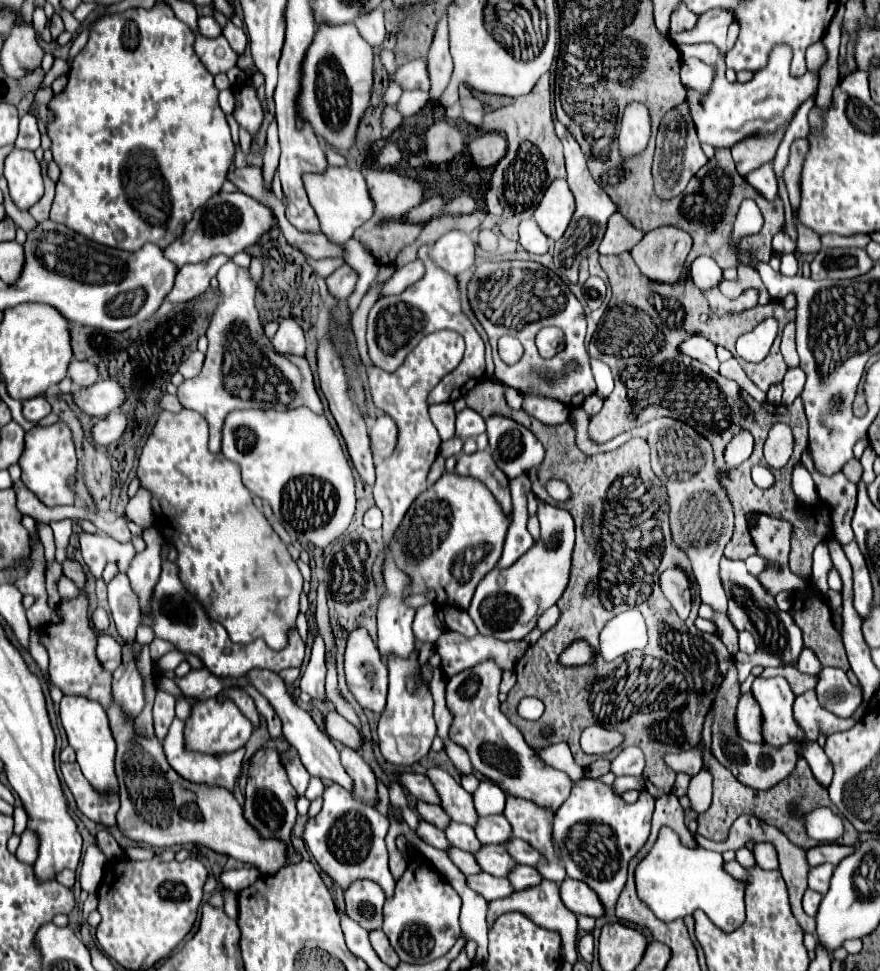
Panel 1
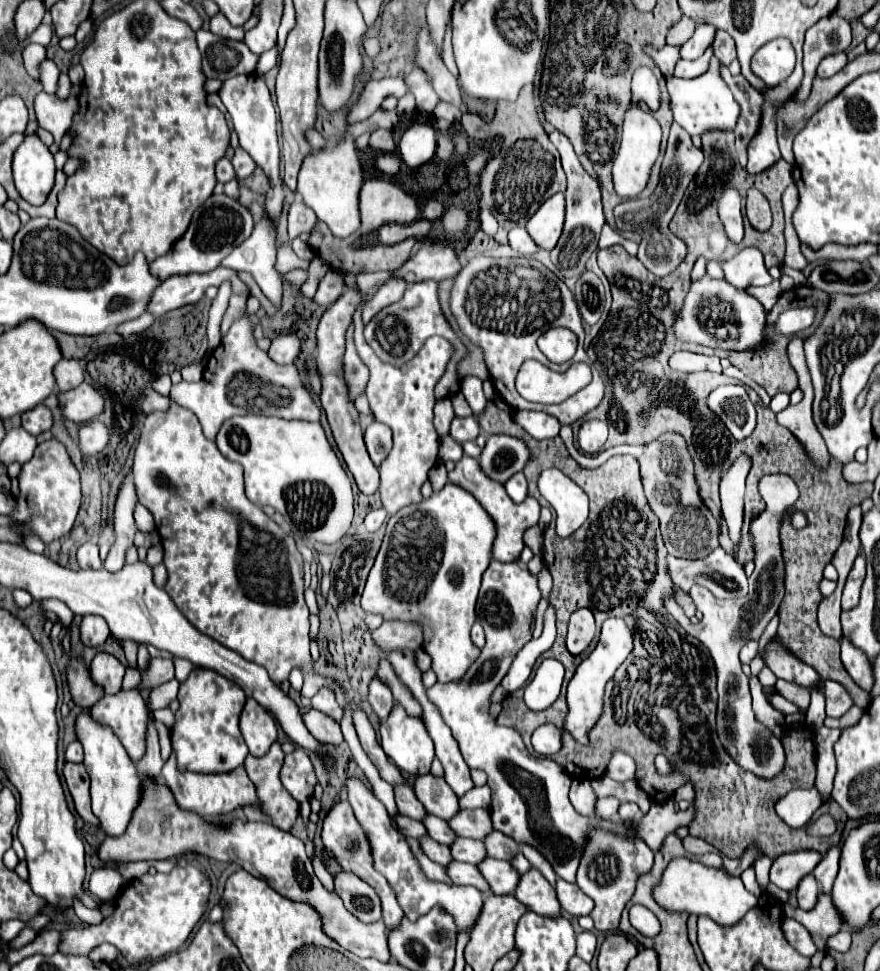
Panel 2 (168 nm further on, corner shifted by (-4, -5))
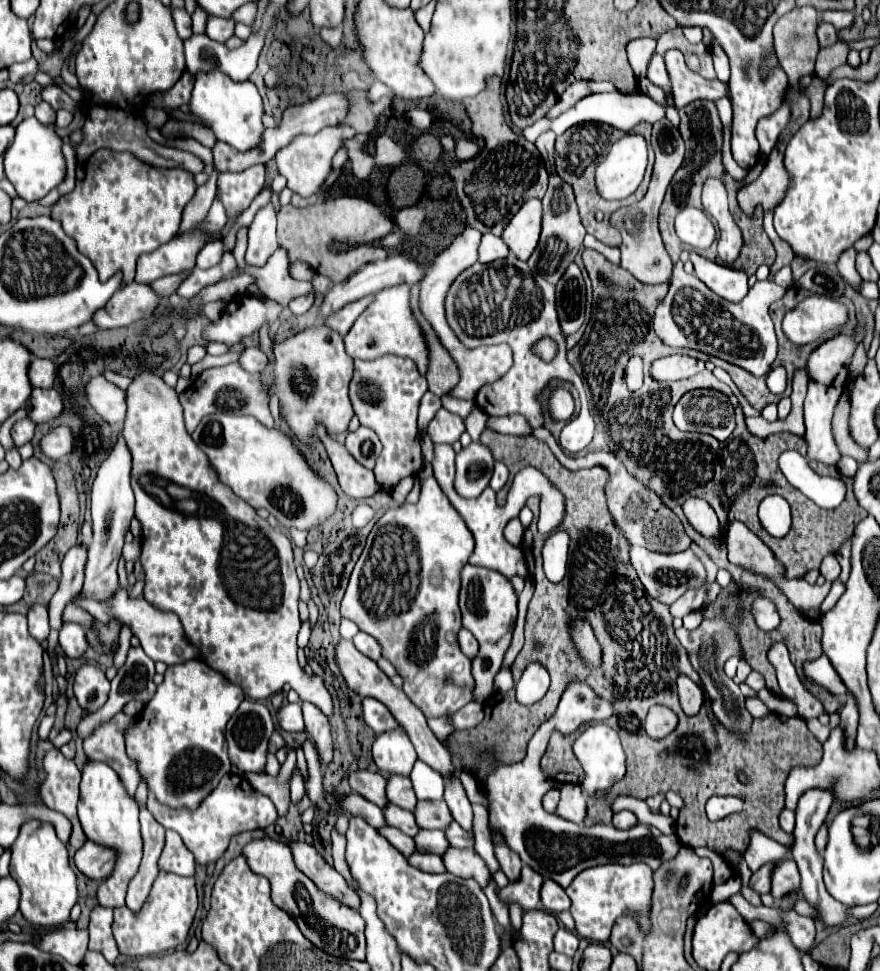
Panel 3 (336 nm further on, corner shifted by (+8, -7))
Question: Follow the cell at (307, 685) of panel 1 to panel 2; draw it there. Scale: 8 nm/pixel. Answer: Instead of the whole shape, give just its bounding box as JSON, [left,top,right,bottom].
[311,687,343,721]

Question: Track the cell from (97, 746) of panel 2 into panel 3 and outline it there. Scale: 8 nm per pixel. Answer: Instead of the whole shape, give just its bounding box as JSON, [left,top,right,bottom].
[77,763,143,909]

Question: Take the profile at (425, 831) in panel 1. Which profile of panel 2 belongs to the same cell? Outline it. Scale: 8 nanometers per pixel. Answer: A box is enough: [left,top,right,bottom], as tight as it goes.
[395,815,427,839]

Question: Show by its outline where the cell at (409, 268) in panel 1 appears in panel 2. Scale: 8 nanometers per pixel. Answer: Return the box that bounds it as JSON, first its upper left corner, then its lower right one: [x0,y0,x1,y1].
[363,277,407,323]

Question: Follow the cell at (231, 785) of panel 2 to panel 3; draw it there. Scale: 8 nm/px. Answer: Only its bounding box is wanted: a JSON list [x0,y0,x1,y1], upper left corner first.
[147,773,277,865]

